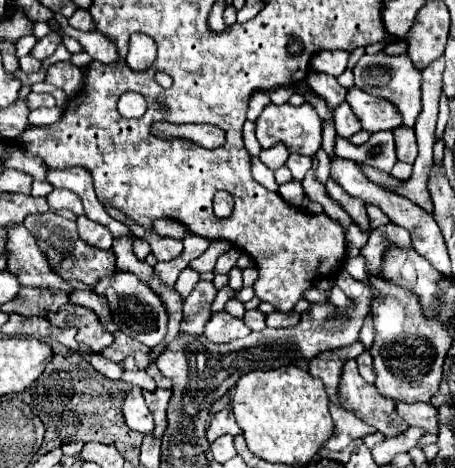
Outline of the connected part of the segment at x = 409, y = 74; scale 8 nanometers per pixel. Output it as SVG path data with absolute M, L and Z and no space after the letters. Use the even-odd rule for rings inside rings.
M383 52L369 56L365 54L357 66L353 68L355 74L355 86L365 90L367 94L375 94L381 96L385 100L389 100L391 104L395 104L395 108L399 110L399 114L403 116L403 126L413 126L417 116L419 116L419 108L421 108L421 72L415 70L415 66L411 64L409 56L387 56Z

